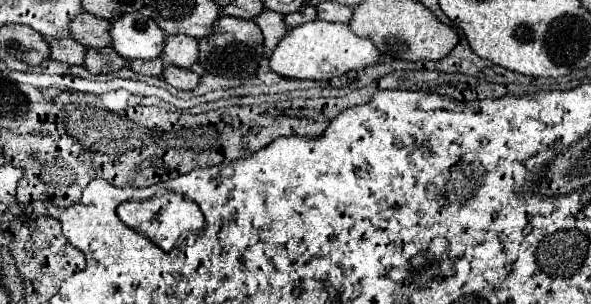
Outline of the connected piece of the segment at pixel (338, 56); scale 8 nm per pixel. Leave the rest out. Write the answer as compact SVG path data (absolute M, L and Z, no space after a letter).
M313 20L285 34L271 54L271 70L285 78L301 80L331 80L349 70L361 70L379 62L381 52L369 38L357 36L347 24L331 24Z

